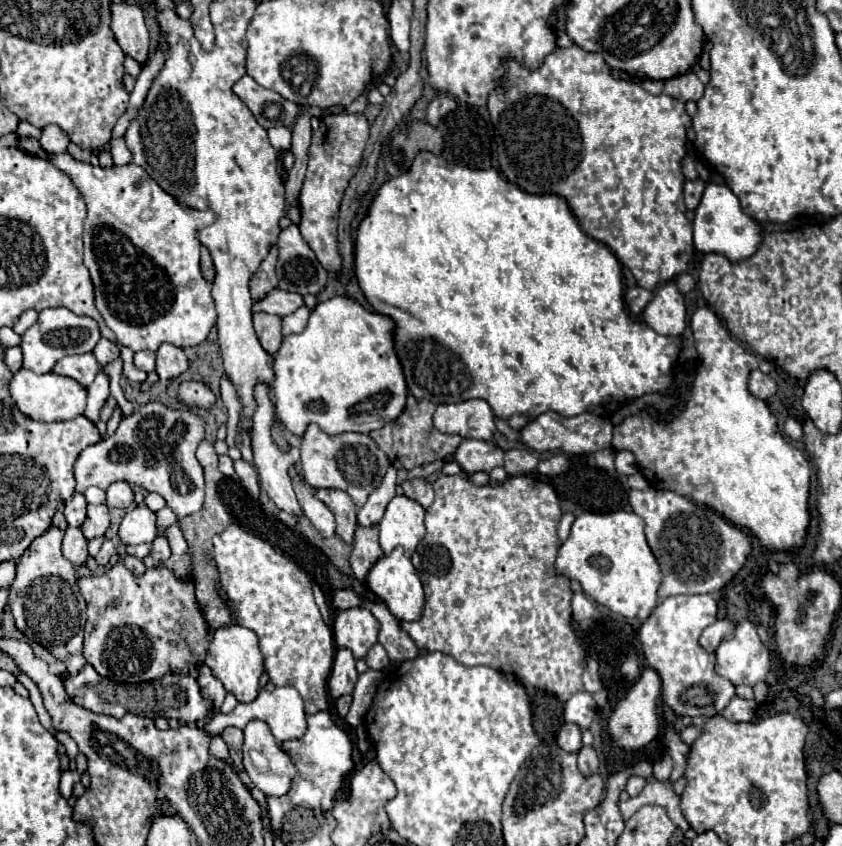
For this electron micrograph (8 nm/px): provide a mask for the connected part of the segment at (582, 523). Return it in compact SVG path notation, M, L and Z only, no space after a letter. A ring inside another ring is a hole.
M616 510L616 512L608 512L608 514L600 514L600 512L580 514L572 524L570 536L558 548L558 554L554 558L554 574L580 582L580 586L588 598L596 600L598 604L610 608L616 614L622 614L628 620L632 620L632 618L646 620L658 604L656 590L662 580L660 566L658 566L654 554L650 552L650 546L646 544L644 520L640 516L636 516L634 512Z

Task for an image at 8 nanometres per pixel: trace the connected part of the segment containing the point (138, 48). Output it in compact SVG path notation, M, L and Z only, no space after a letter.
M112 2L112 32L120 44L120 48L138 60L140 64L146 62L148 50L150 50L150 36L148 28L144 24L144 14L136 4L128 2Z

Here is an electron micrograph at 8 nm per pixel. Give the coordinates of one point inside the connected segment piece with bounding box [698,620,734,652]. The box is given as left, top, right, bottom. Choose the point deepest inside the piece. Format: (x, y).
(715, 633)

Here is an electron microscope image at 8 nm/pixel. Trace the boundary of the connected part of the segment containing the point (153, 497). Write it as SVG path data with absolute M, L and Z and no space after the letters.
M149 493L144 499L143 505L156 513L166 506L166 501L157 493Z

